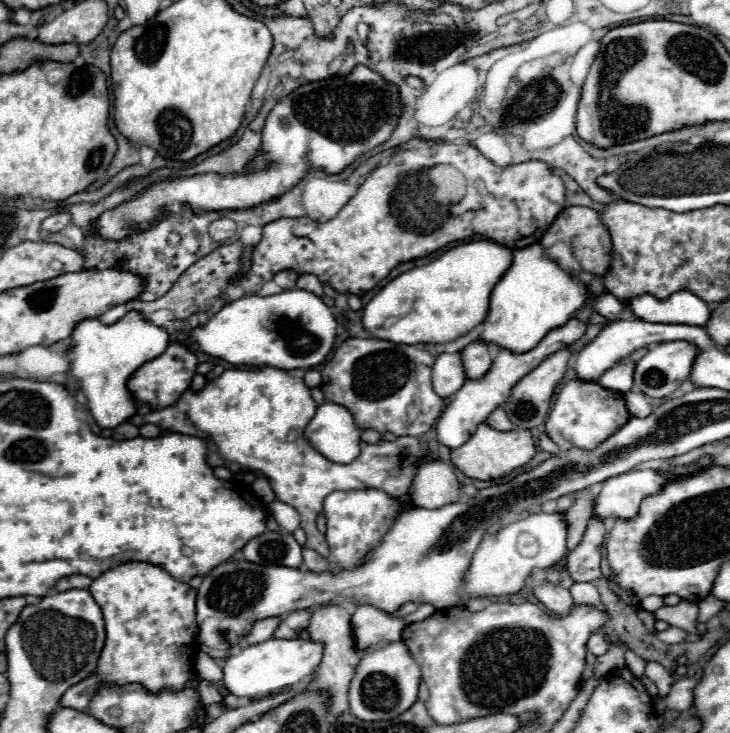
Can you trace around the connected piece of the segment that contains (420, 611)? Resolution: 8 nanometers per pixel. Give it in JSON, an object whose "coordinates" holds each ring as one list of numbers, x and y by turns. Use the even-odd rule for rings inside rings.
{"coordinates":[[424,603,424,605,418,605,418,609,416,609,412,615,406,615,406,617,404,617,404,623,410,625,410,623,414,623,414,621,424,621,424,619,428,619,428,617,434,615,434,613,436,613,436,607,432,607,430,603]]}

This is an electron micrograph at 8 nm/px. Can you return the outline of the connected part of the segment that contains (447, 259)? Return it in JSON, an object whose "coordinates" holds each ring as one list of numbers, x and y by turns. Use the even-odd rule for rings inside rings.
{"coordinates":[[480,239,456,245,432,263,414,267,382,287,364,307,364,327,372,337,392,343,416,345,454,341,484,321,490,293,510,265,512,251,494,241]]}

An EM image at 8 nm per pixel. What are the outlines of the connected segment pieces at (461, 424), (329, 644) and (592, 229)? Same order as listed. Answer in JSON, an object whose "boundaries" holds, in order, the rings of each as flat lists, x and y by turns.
{"boundaries":[[[568,319,564,325,552,329,552,331,550,331,532,351,528,351,528,353,514,355,514,353,510,353,510,351,500,349,496,361,492,363,492,371,488,371,488,375,484,375,484,379,480,379,480,381,470,381,470,379,468,379,468,381,464,383,464,387,452,397,452,401,448,403,448,407,444,409,444,413,440,415,440,419,438,419,438,423,436,423,438,441,440,441,442,445,450,447,450,449,456,449,456,447,464,445,464,443,472,437,472,433,476,431,476,427,478,427,480,423,484,423,486,417,488,417,496,407,500,407,500,405,508,399,512,387,514,387,524,375,528,375,532,369,536,369,544,359,548,359,548,357,554,355,556,351,564,349,564,347,568,347,568,345,572,345,572,343,576,343,576,341,584,335,584,331,586,331,586,323,582,323,582,321,578,321,578,319]],[[324,605,310,609,310,625,308,625,310,639,324,643,324,657,320,667,316,669,314,679,308,687,320,687,324,691,332,691,332,713,338,715,348,709,348,687,356,675,356,665,360,663,360,653,356,651,350,627,350,613,340,605]],[[566,207,560,211,556,221,544,233,540,243,544,247,552,247,554,243,564,241,580,263,582,271,592,271,594,275,604,275,610,265,610,235,608,229,600,221,600,213,590,207]]]}

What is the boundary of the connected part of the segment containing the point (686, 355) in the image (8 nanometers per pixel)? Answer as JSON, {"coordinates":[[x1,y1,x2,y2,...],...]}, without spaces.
{"coordinates":[[670,341,670,343,658,343,652,347,638,363,634,373,634,389,642,391,648,397,668,397,672,395,692,373,692,365,698,357,700,349,694,343,688,341]]}

